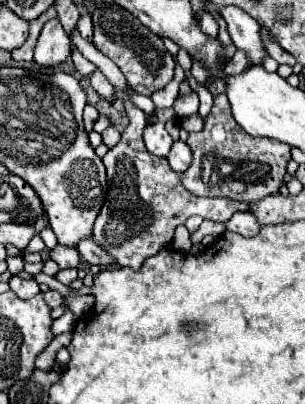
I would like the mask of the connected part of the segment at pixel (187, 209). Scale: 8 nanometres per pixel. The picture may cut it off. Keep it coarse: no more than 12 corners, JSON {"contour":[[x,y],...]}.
{"contour":[[147,119],[130,122],[103,157],[109,191],[93,239],[139,269],[191,215],[227,221],[249,205],[185,191],[147,153]]}

